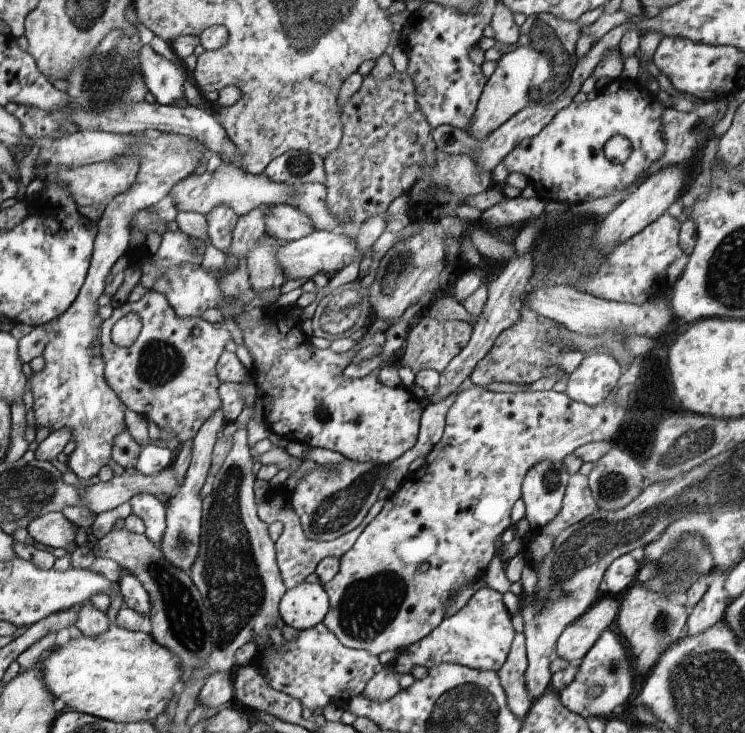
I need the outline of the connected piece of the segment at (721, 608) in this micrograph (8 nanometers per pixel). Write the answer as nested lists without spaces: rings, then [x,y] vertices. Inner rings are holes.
[[[719,571],[712,572],[709,577],[707,591],[687,618],[687,636],[701,635],[725,616],[729,603],[725,582],[726,575]]]

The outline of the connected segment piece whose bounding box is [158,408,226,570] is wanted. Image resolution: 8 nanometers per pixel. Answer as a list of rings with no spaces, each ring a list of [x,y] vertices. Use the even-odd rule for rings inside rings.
[[[216,409],[204,424],[198,430],[198,434],[192,441],[192,456],[190,464],[185,472],[183,485],[178,492],[170,497],[166,508],[166,530],[163,534],[161,544],[158,545],[164,556],[182,570],[191,570],[192,563],[198,556],[200,546],[201,526],[202,526],[202,510],[203,500],[200,496],[202,485],[206,481],[211,465],[213,448],[215,447],[218,434],[223,431],[226,426],[223,410]]]

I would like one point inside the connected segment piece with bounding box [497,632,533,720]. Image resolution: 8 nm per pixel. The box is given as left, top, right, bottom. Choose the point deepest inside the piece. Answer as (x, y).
(512, 675)

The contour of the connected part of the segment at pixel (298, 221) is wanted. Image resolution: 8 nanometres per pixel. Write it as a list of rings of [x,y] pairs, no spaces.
[[[286,203],[271,205],[265,214],[265,232],[286,242],[308,236],[315,230],[310,217]]]

